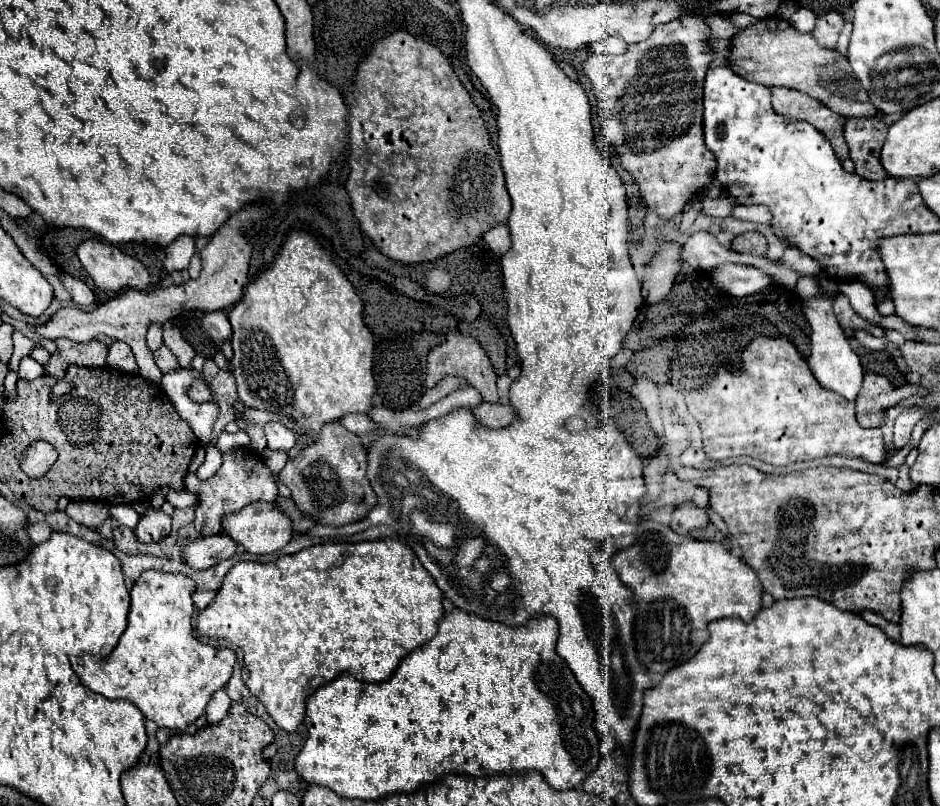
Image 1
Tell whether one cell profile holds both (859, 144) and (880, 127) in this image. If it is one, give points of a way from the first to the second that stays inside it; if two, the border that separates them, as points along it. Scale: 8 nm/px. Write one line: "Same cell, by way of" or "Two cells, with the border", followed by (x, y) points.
Same cell, by way of (859, 139), (877, 134), (883, 130)

